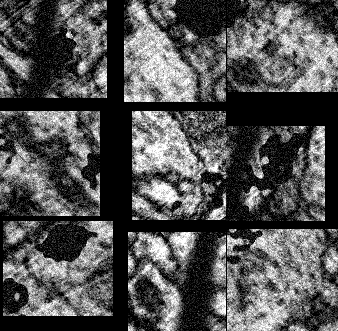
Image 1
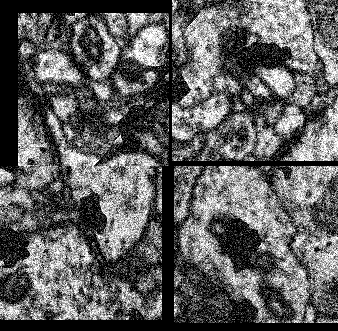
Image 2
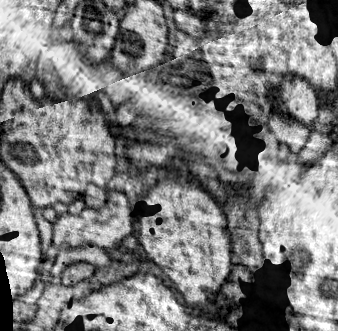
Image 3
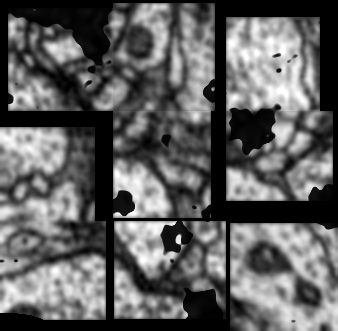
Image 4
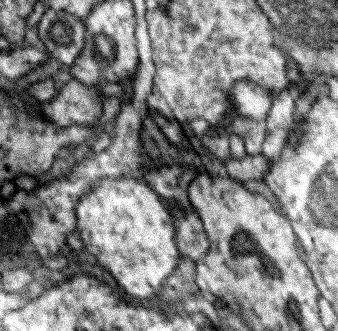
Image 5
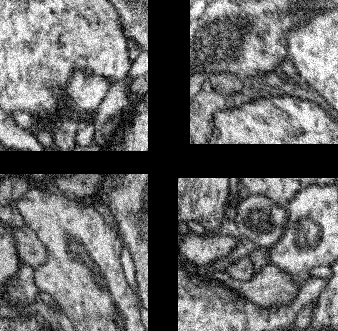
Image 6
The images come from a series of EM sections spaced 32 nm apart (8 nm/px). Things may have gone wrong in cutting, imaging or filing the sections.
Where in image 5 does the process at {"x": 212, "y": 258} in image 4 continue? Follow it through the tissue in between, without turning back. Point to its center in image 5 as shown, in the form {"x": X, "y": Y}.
{"x": 253, "y": 268}

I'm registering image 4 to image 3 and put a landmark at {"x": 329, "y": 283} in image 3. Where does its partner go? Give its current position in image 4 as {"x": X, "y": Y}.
{"x": 307, "y": 291}

